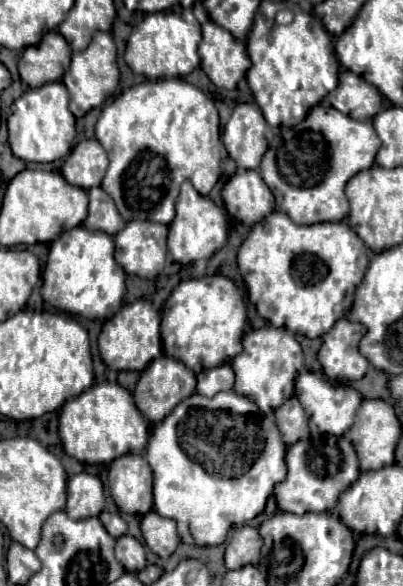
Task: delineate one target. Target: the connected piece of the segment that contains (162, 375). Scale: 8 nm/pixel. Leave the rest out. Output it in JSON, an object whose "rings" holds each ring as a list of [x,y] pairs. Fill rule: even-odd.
{"rings":[[[158,357],[154,359],[140,375],[136,389],[134,389],[134,401],[140,409],[140,413],[150,419],[150,421],[162,421],[172,409],[174,405],[178,405],[178,401],[184,401],[186,397],[190,397],[196,389],[196,375],[178,359],[174,357]]]}

